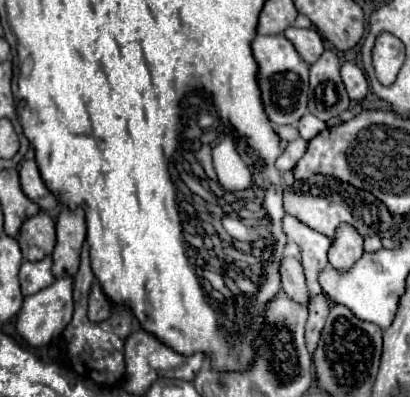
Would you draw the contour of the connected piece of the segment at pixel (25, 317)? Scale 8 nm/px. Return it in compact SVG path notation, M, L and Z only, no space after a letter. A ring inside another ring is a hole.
M64 275L60 279L56 279L48 289L42 289L36 295L30 295L24 299L24 305L18 313L18 321L16 321L16 331L18 335L32 347L44 347L48 343L52 343L68 325L68 321L72 319L72 277Z

